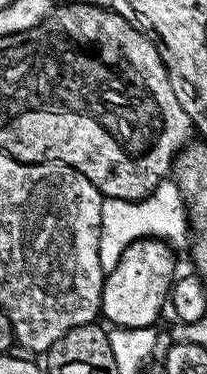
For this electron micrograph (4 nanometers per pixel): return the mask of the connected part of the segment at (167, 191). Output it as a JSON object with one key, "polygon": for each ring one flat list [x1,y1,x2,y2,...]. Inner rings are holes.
{"polygon":[[165,180,154,188,154,192,148,195,142,202,130,200,118,200,117,198,104,198,102,204,102,228,98,240,98,260,102,264,105,274,114,272,118,268,118,260,122,252,131,242,138,238,159,235,159,230,164,230,163,237,172,240,176,230,185,229,186,226,186,203,176,187,175,181]]}

